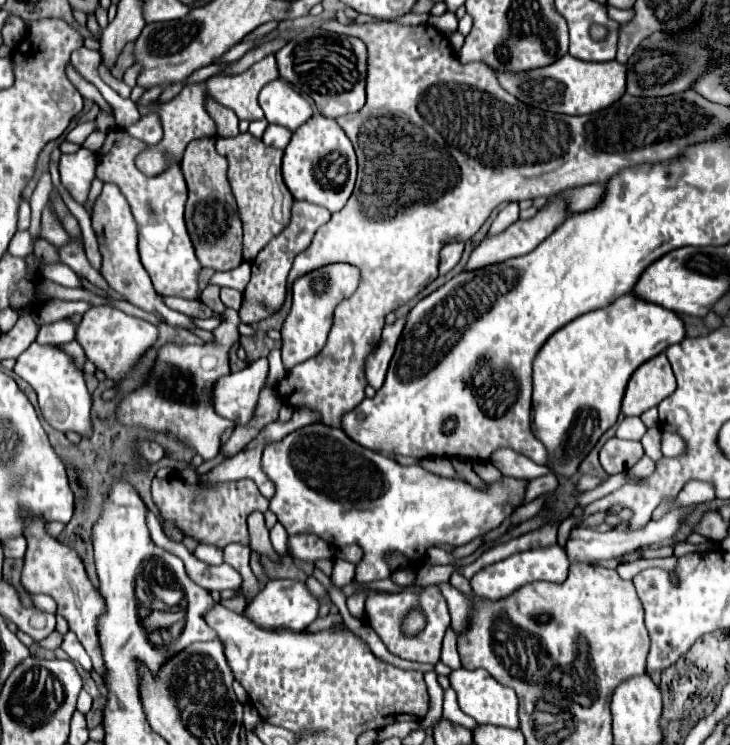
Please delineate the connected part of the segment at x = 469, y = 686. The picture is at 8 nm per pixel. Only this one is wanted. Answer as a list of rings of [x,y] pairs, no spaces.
[[[458,668],[450,674],[450,684],[458,694],[458,704],[464,714],[472,716],[478,724],[492,724],[492,726],[506,726],[506,728],[520,728],[518,718],[518,698],[512,688],[502,686],[494,680],[486,670],[466,670]]]

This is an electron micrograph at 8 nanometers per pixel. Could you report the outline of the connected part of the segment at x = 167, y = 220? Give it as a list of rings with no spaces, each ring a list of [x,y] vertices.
[[[114,128],[108,132],[104,146],[98,150],[98,168],[96,174],[102,182],[114,182],[120,186],[132,214],[138,220],[140,228],[140,260],[146,272],[152,278],[154,290],[160,296],[180,296],[186,300],[198,300],[198,276],[200,276],[200,262],[196,258],[190,234],[184,222],[184,204],[188,198],[186,182],[180,172],[180,166],[170,166],[160,176],[148,178],[136,166],[134,158],[140,150],[144,150],[144,142],[128,136],[122,128]]]

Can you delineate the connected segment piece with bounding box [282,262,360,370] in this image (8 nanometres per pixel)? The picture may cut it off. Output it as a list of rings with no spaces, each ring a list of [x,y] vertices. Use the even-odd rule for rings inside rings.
[[[344,262],[326,264],[318,270],[302,274],[294,282],[292,308],[282,326],[282,362],[284,362],[286,370],[290,370],[292,366],[296,366],[300,362],[306,362],[308,358],[316,356],[324,348],[326,336],[332,328],[334,308],[344,298],[352,296],[356,292],[358,284],[360,284],[360,270],[356,266],[344,264]]]

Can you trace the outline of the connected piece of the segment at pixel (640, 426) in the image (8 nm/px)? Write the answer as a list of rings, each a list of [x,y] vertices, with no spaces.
[[[638,416],[624,418],[616,430],[616,436],[624,438],[624,440],[642,440],[644,434],[646,434],[646,426]]]

